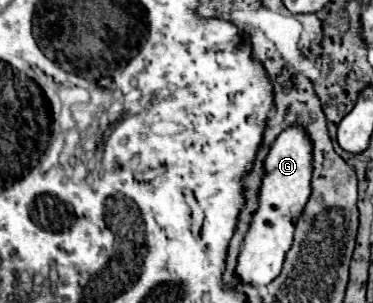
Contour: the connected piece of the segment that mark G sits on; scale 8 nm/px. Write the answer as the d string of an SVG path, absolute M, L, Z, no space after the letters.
M288 127L272 143L264 159L264 177L258 193L258 209L252 215L250 229L242 241L238 265L234 275L252 287L264 287L272 283L284 263L284 255L290 249L294 225L306 199L310 197L310 141L298 127Z

